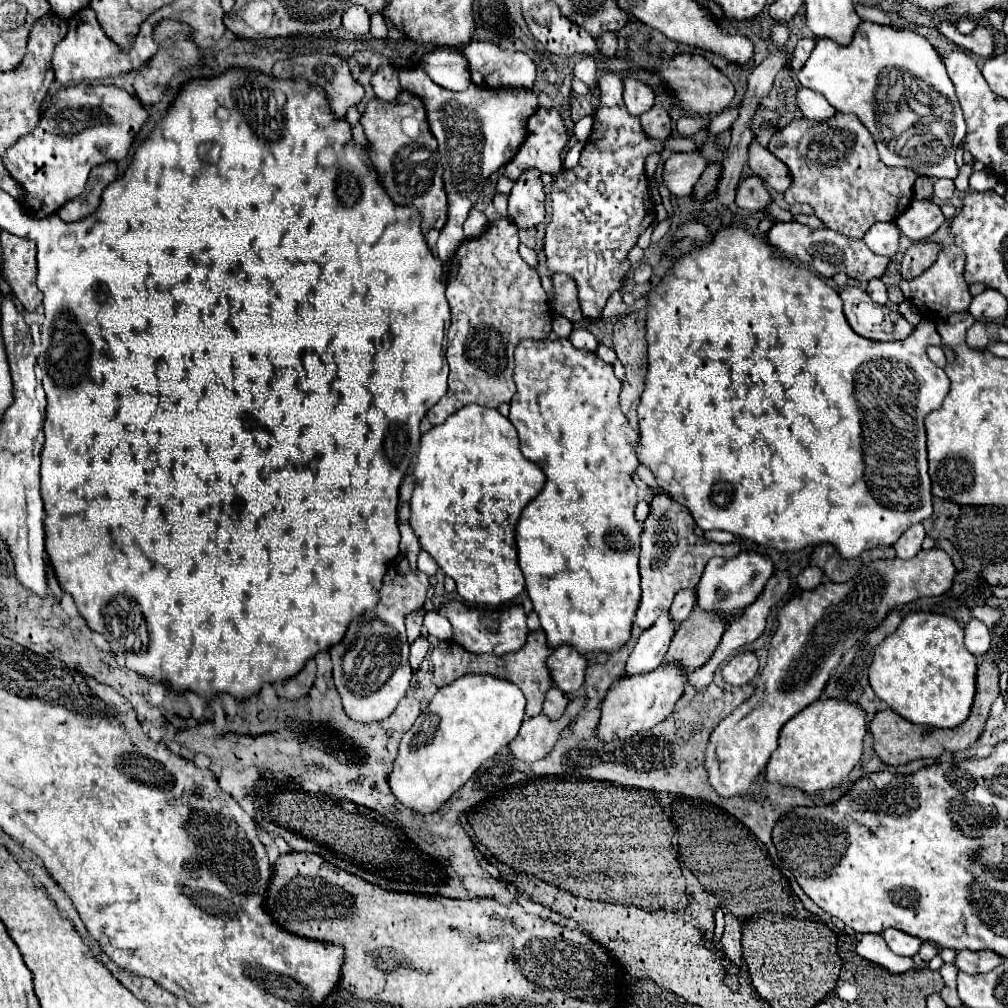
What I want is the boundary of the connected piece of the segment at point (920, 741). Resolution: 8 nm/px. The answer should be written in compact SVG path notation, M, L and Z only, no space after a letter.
M988 653L988 659L982 661L978 665L978 677L976 677L976 701L974 701L974 709L970 713L970 717L954 727L954 729L936 729L936 727L926 727L926 725L916 725L906 721L904 717L900 717L898 713L894 713L892 709L884 709L878 711L874 715L874 719L870 721L870 733L872 733L872 749L876 751L876 755L880 757L882 763L886 765L906 765L910 761L922 759L922 757L938 757L946 751L954 753L954 751L964 751L970 745L976 743L976 739L980 737L984 723L988 719L988 711L990 705L994 703L998 691L998 663L992 663L992 653Z

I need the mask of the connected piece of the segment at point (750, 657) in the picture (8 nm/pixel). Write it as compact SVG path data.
M746 651L746 653L738 653L734 655L724 667L722 667L722 677L726 683L734 683L734 685L746 685L754 679L758 671L758 659L754 653Z

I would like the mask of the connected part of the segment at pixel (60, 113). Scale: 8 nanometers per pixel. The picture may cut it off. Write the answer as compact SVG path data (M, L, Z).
M82 83L82 85L70 85L60 89L58 95L50 101L48 109L42 113L40 125L32 133L20 137L12 147L8 147L2 159L6 171L24 189L24 197L26 197L26 201L22 203L24 209L36 217L54 215L66 201L78 197L84 191L92 167L108 161L126 159L136 133L144 127L146 121L148 121L146 107L120 87Z

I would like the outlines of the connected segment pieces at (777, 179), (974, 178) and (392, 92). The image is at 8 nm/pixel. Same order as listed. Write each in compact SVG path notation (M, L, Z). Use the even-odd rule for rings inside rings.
M758 143L750 145L748 165L754 171L754 175L762 177L764 183L768 187L776 189L778 193L784 193L790 189L792 175L788 171L788 167L776 155L772 155L768 149L764 149L762 145L758 145Z
M988 169L977 172L973 171L969 180L970 189L974 189L974 191L988 191L988 189L994 189L996 183L998 183L998 177Z
M380 65L378 71L372 75L372 89L382 101L396 99L396 95L402 91L396 69L392 65Z

